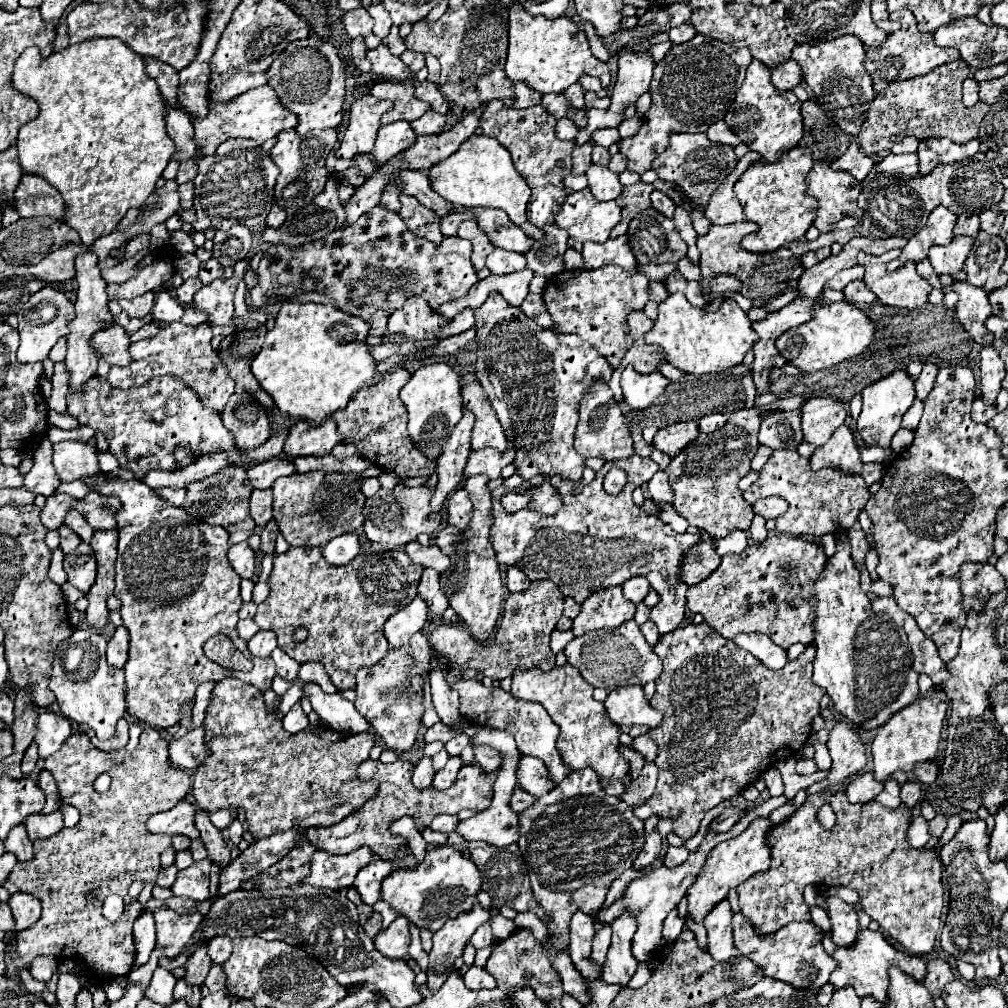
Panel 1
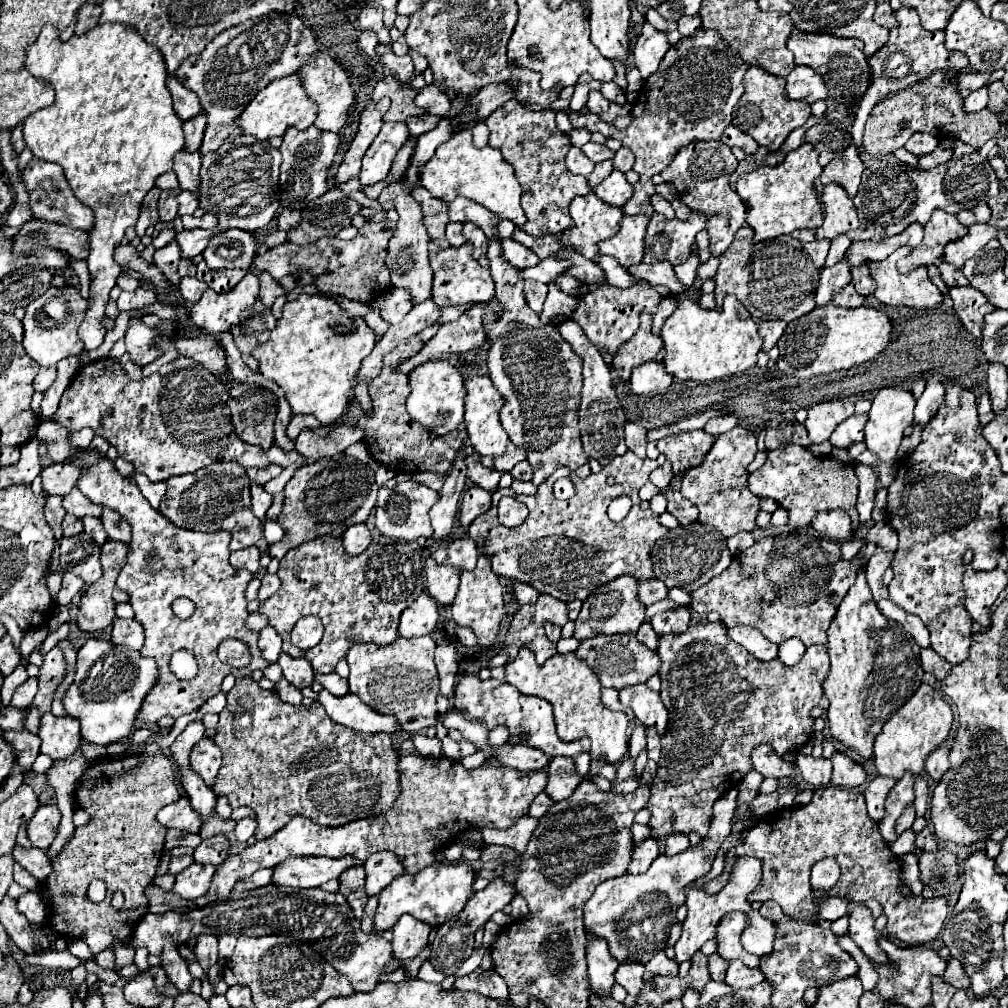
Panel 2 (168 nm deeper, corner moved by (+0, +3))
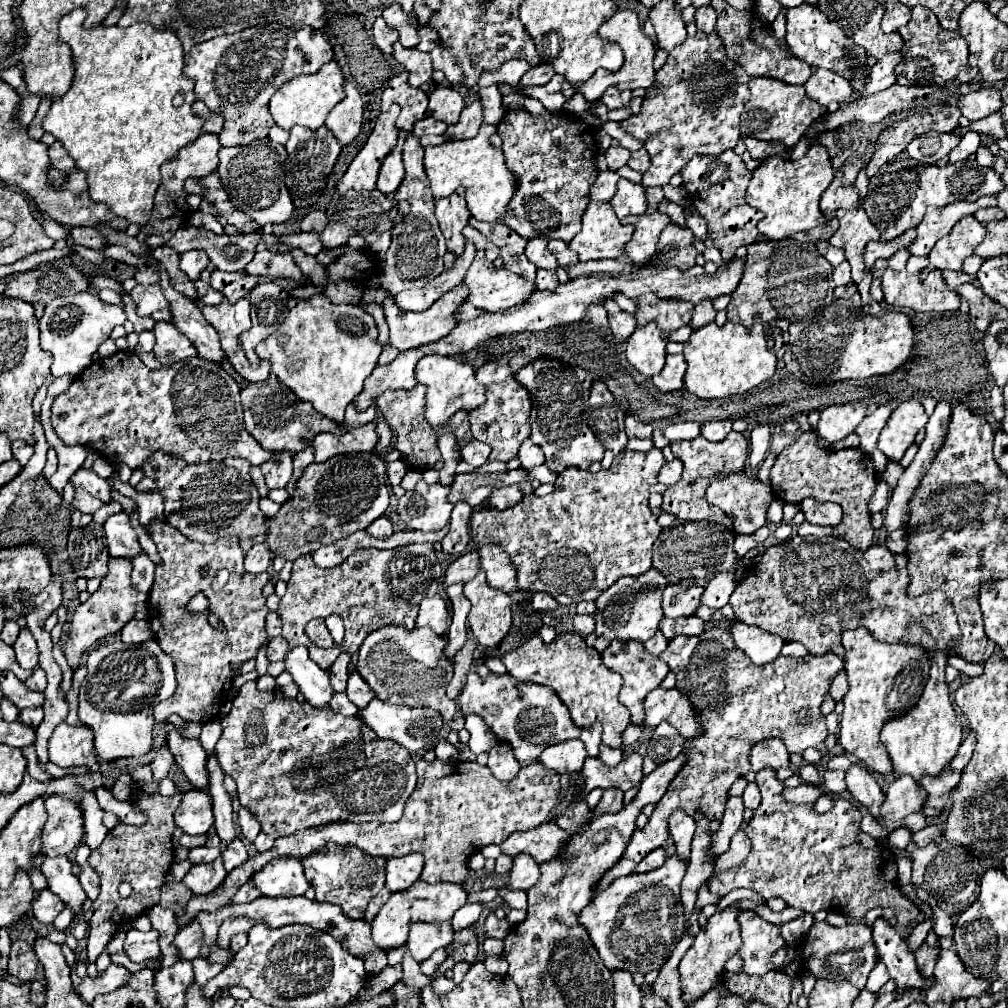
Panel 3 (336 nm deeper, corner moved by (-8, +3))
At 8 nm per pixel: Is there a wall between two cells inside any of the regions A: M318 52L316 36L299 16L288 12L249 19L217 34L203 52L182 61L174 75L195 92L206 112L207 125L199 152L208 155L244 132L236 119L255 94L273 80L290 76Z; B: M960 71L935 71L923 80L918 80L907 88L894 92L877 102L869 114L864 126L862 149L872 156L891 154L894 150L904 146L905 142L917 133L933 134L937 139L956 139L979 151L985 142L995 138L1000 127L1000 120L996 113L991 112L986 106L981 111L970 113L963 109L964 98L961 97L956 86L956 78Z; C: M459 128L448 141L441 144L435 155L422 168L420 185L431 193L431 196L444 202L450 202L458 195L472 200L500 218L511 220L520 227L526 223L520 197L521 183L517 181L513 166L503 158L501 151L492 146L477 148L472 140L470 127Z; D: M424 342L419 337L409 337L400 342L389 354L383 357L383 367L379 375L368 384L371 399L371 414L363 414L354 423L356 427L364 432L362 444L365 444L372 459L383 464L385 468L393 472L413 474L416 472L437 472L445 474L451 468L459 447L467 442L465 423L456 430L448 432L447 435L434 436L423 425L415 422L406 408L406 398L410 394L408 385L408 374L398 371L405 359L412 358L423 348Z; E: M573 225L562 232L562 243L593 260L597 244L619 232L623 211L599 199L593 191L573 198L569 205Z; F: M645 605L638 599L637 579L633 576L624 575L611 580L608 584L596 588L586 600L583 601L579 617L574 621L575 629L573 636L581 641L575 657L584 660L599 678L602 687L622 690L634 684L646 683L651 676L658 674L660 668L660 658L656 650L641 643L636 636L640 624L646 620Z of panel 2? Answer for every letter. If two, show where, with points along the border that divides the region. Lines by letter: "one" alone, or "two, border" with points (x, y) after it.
A: one
B: one
C: one
D: one
E: one
F: two, border (635, 633), (597, 634), (581, 641)

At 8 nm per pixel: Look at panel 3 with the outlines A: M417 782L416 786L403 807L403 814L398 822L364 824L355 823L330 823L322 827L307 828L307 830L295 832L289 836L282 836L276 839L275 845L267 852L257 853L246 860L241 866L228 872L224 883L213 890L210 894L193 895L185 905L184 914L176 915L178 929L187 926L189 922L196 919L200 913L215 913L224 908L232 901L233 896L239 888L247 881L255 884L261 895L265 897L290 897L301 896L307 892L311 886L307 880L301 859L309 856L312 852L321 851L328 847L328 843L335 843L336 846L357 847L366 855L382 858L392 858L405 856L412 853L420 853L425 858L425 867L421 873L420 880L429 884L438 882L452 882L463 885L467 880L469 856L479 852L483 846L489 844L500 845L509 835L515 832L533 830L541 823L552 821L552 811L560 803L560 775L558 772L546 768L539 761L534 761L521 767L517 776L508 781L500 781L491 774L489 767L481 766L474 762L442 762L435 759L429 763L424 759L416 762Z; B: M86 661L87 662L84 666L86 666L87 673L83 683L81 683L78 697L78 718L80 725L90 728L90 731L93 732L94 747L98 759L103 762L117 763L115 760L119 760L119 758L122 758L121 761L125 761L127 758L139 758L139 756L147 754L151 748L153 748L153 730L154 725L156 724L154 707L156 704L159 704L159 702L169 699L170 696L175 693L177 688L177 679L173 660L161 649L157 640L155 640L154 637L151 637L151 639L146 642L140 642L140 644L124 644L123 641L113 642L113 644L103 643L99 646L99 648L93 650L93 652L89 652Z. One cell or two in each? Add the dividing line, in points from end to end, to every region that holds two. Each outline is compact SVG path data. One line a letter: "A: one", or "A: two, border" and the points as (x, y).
A: two, border (300, 859), (291, 856), (272, 859), (251, 878), (252, 880)
B: one

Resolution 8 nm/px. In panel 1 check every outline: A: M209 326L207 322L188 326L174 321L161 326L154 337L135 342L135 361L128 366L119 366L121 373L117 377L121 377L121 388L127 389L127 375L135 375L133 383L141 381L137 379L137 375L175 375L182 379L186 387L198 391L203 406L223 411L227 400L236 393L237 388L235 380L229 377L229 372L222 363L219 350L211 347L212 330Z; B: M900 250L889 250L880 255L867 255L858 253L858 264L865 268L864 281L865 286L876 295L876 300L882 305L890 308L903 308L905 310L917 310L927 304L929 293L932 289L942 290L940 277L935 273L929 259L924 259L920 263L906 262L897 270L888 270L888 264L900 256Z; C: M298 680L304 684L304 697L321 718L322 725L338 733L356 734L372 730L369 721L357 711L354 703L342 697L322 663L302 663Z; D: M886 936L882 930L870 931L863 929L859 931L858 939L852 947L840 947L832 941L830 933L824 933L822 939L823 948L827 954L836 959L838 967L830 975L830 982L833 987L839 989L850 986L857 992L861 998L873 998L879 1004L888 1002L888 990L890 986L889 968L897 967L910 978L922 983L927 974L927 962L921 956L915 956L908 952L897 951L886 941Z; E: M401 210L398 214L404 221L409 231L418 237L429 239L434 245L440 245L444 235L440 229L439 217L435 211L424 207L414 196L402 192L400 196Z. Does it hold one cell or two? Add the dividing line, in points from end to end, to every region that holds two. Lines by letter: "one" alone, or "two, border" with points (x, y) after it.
A: one
B: two, border (916, 264), (916, 270), (934, 287)
C: two, border (304, 684), (314, 682), (325, 692), (337, 692)
D: one
E: one

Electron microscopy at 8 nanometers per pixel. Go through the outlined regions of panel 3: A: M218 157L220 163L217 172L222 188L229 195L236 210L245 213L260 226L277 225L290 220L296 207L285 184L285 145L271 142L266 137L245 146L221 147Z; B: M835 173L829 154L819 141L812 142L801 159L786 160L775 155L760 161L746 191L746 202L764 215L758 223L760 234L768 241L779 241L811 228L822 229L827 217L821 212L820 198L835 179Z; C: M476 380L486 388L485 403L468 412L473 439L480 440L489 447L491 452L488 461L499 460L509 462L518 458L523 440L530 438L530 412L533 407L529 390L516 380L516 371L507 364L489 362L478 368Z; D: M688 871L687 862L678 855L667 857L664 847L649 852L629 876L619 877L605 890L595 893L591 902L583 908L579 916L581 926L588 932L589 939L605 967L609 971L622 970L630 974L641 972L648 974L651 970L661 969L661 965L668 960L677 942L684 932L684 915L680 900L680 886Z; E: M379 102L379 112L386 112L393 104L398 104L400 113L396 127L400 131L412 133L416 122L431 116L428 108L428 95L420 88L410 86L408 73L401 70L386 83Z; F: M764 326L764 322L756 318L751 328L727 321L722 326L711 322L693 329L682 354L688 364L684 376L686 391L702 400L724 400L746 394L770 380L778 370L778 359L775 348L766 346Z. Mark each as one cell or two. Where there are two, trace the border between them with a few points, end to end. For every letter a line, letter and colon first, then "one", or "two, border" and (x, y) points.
A: one
B: one
C: one
D: two, border (668, 857), (662, 865), (651, 871), (633, 873)
E: one
F: one

